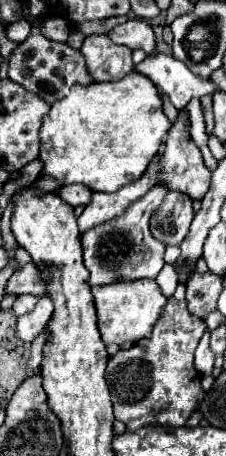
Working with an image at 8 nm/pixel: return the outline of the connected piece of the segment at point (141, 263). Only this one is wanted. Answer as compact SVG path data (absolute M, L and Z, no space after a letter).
M155 185L153 189L149 189L149 193L145 193L145 197L141 197L141 201L129 205L129 209L121 217L115 217L113 221L105 221L105 225L97 225L81 235L83 263L91 273L89 283L109 285L117 281L137 281L137 279L157 277L157 273L165 265L163 261L165 245L153 239L149 231L149 219L153 211L161 205L165 195L167 195L167 187Z

